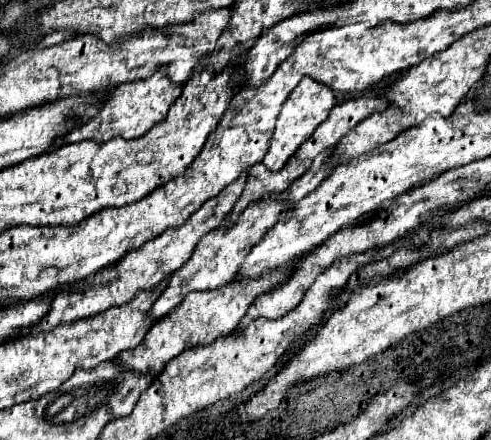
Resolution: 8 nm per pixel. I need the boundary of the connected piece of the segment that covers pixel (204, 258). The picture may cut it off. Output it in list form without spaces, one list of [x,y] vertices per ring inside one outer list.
[[[255,201],[253,205],[249,205],[241,217],[237,219],[237,223],[233,223],[229,229],[213,229],[213,233],[207,233],[205,237],[201,237],[201,241],[197,243],[193,255],[189,257],[189,261],[177,269],[177,273],[171,275],[165,291],[157,297],[153,309],[149,311],[149,317],[163,317],[165,313],[169,313],[175,305],[179,305],[187,293],[191,291],[211,291],[217,287],[223,287],[227,283],[233,281],[237,269],[241,267],[245,255],[249,253],[251,245],[255,245],[263,233],[267,229],[271,229],[283,215],[283,211],[287,211],[289,207],[285,203],[277,203],[277,201]]]

